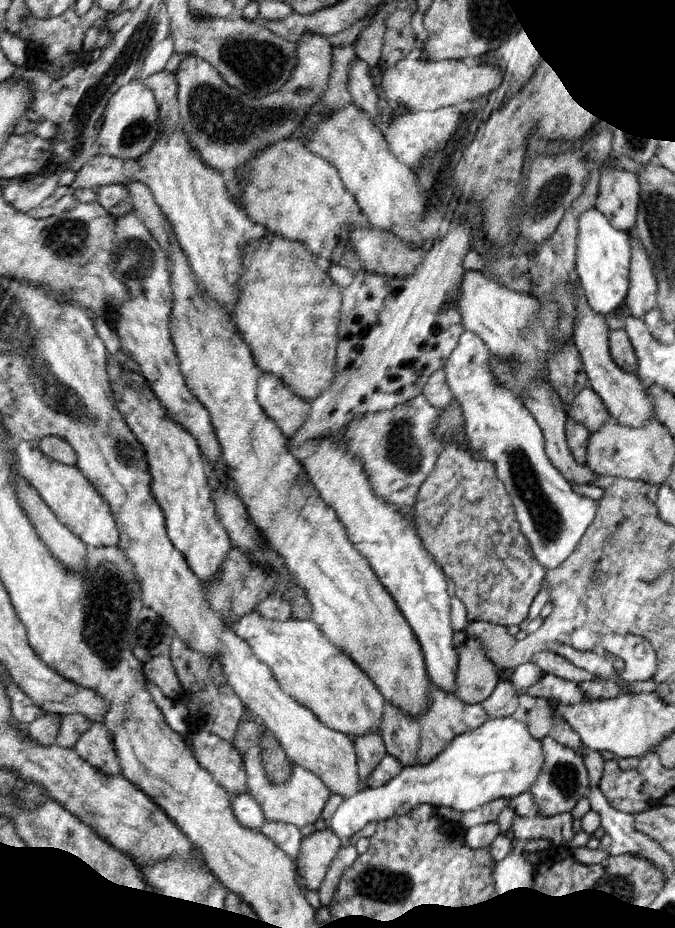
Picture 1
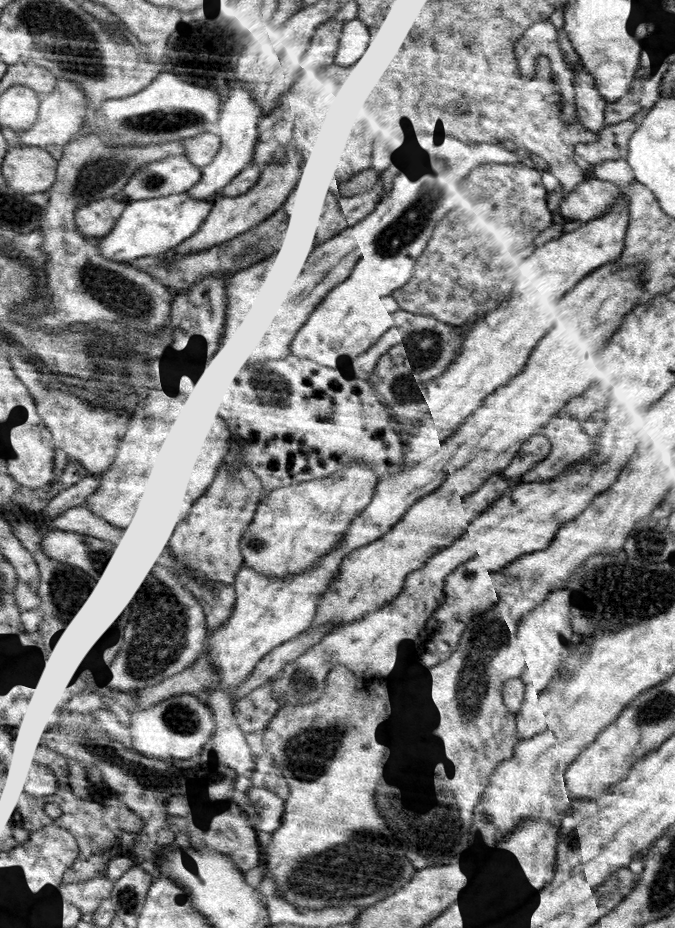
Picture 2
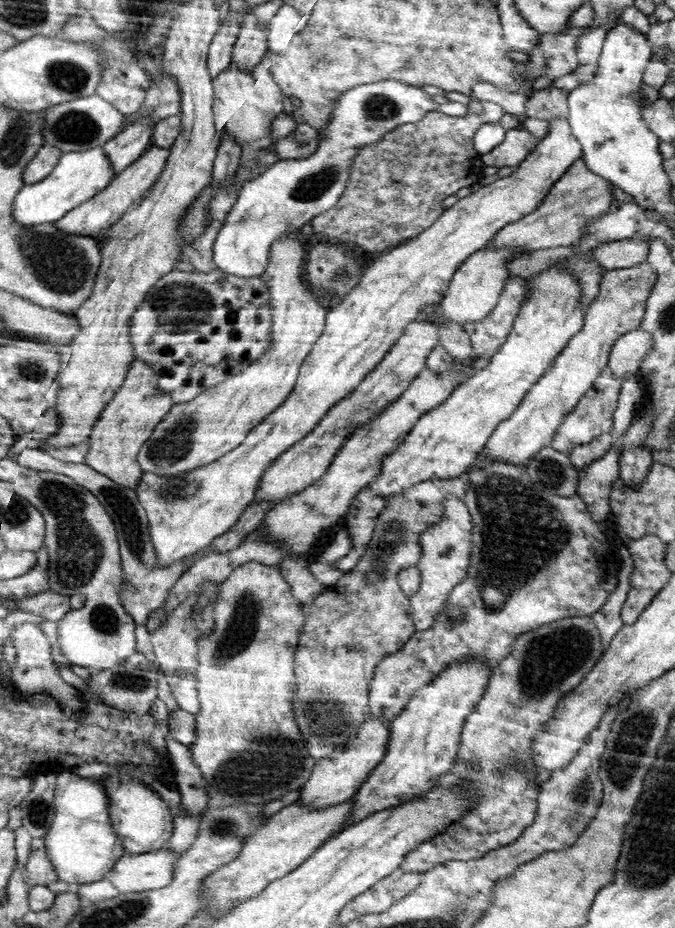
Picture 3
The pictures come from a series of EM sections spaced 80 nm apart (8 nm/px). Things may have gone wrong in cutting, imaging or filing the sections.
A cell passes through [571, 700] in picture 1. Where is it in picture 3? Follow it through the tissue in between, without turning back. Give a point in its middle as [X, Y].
[519, 36]

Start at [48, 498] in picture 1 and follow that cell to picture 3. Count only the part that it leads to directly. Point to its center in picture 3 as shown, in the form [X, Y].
[447, 549]

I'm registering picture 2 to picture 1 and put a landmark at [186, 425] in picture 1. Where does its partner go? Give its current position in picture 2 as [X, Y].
[432, 588]

